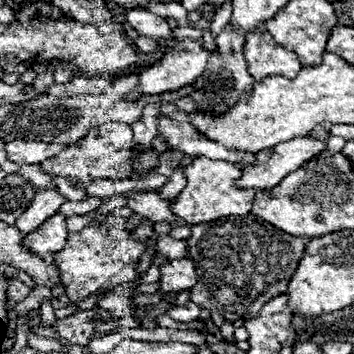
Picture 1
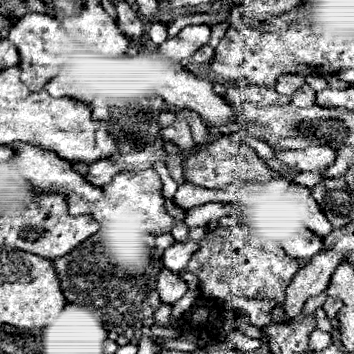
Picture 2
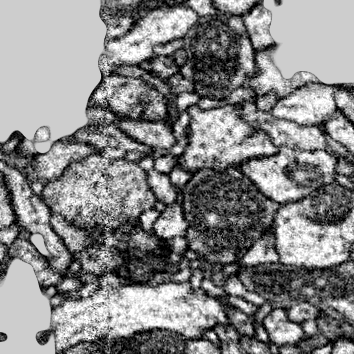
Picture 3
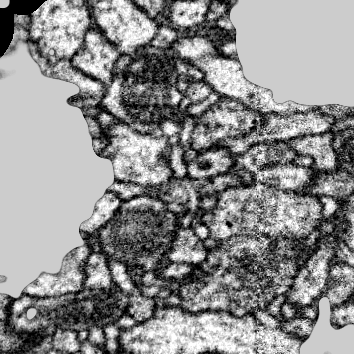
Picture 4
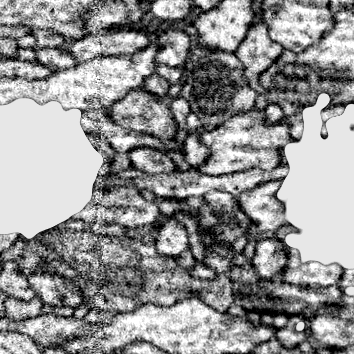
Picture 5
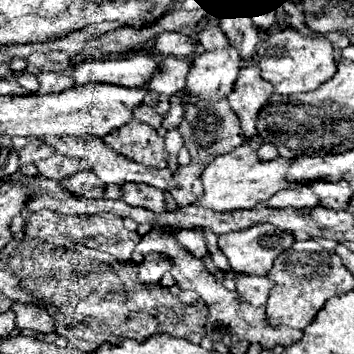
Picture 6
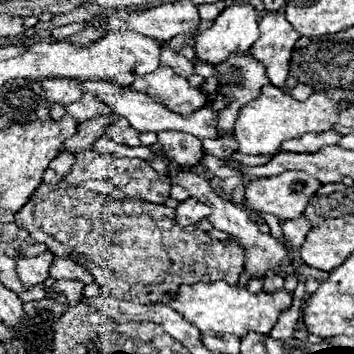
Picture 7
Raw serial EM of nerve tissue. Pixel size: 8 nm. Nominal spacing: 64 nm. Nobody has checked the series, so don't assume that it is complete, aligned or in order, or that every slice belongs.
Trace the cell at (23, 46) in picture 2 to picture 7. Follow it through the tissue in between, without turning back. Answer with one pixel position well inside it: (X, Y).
(316, 7)

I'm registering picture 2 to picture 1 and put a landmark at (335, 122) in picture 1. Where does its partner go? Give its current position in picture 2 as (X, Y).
(13, 140)

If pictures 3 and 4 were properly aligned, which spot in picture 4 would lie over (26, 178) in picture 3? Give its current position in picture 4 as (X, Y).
(338, 204)

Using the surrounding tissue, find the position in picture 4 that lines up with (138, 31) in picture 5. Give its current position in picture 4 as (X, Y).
(217, 38)

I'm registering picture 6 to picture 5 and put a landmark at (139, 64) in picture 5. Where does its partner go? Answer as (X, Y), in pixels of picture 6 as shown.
(132, 94)

